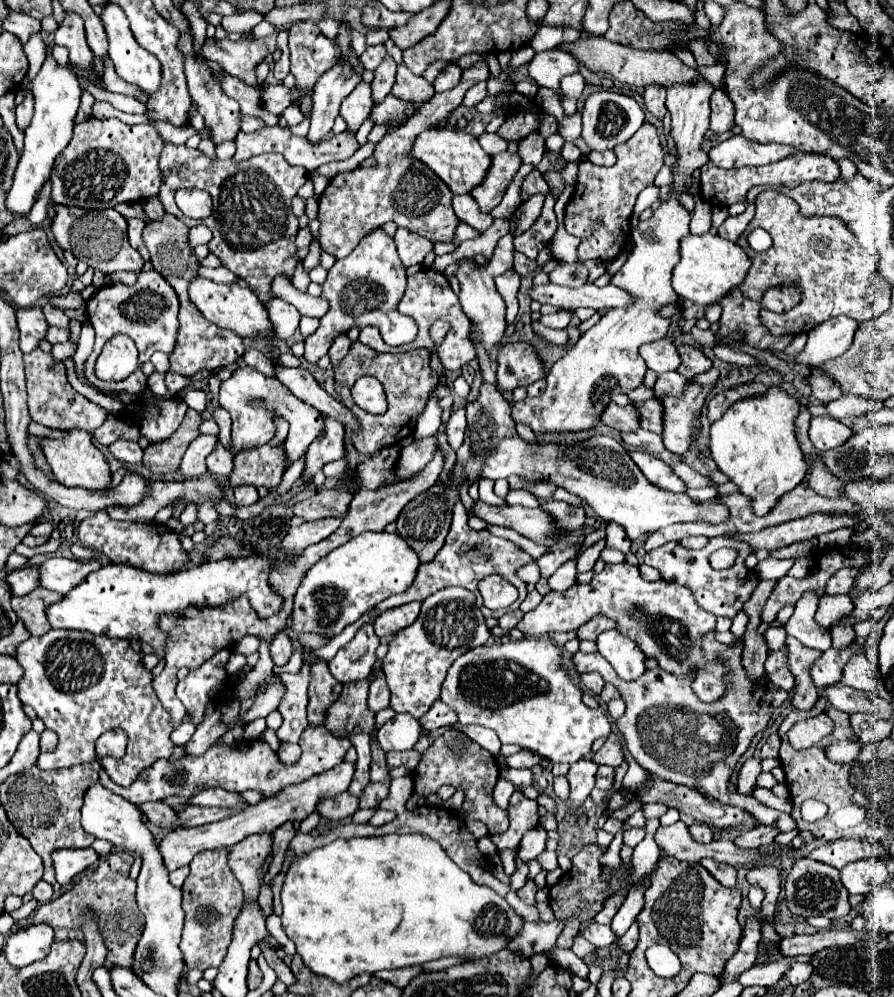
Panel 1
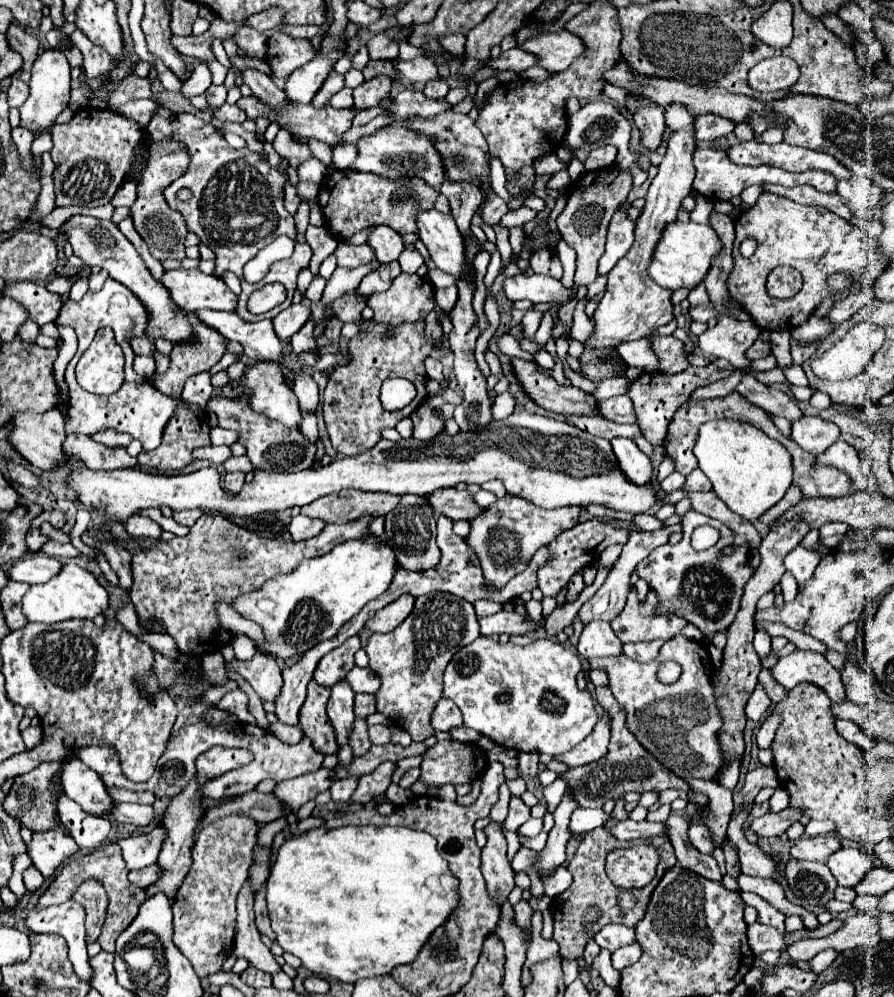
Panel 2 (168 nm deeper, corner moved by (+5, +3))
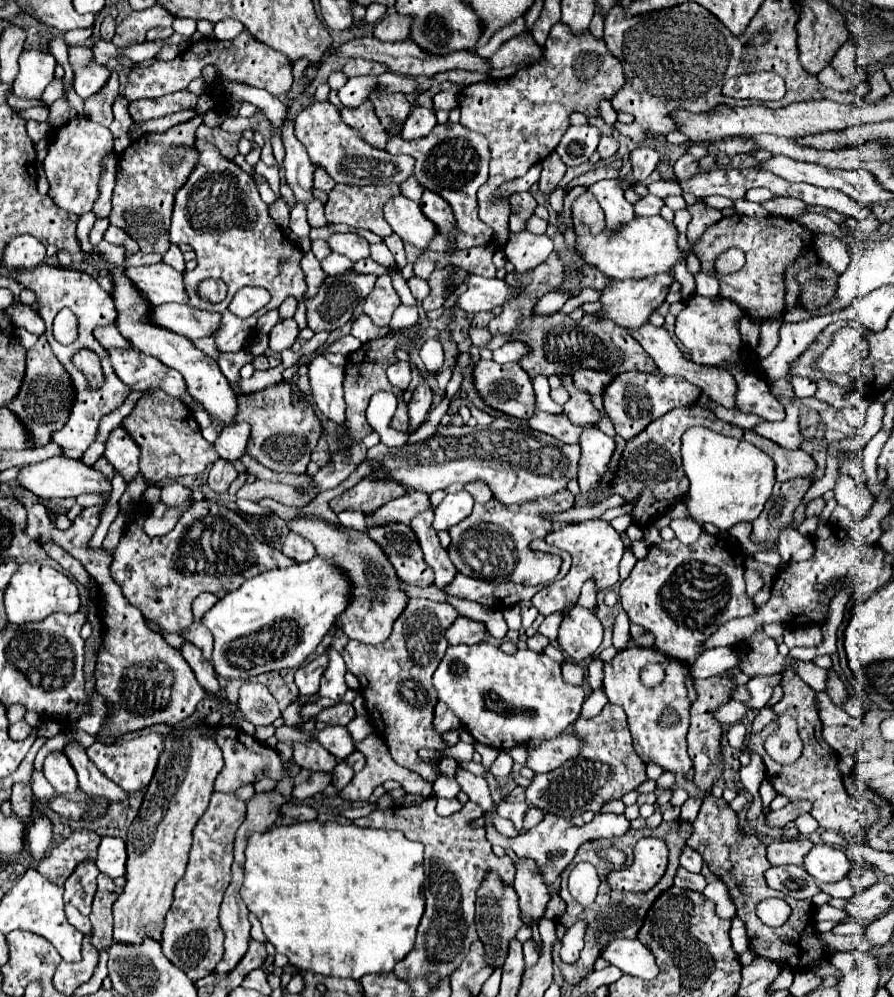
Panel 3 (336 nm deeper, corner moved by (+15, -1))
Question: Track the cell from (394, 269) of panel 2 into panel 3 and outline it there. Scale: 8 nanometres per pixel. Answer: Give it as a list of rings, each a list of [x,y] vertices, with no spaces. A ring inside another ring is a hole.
[[[339,275],[327,277],[315,299],[307,301],[307,325],[317,331],[333,331],[351,315],[351,293],[361,293],[365,299],[375,287],[377,275]]]

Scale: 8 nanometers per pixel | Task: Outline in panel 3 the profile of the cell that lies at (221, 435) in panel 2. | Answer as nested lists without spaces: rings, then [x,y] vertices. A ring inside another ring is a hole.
[[[233,423],[223,427],[221,435],[215,439],[215,449],[221,459],[235,461],[245,453],[245,443],[249,439],[249,425],[243,423]]]

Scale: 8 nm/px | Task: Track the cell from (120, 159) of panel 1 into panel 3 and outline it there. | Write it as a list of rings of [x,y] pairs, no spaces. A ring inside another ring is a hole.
[[[89,117],[69,119],[65,125],[57,127],[49,145],[49,153],[43,161],[43,169],[49,181],[49,197],[55,201],[55,205],[75,215],[89,213],[99,197],[99,183],[105,173],[103,159],[111,153],[113,133]]]

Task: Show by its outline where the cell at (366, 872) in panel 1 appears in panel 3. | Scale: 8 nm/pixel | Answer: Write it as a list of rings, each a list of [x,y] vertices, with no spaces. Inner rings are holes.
[[[305,821],[293,825],[279,825],[265,833],[255,833],[247,841],[245,849],[245,881],[241,887],[241,897],[251,913],[257,915],[261,921],[263,933],[267,941],[283,953],[289,963],[303,971],[313,971],[325,977],[341,977],[341,979],[355,979],[359,981],[367,973],[389,973],[405,955],[411,951],[415,943],[415,933],[419,921],[425,911],[425,897],[423,897],[423,883],[425,883],[425,867],[423,867],[423,845],[417,841],[409,841],[403,837],[401,831],[381,831],[381,829],[363,829],[357,825],[341,825],[335,821]]]

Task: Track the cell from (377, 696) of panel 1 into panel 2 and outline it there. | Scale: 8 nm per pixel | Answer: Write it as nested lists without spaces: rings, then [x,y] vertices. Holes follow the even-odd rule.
[[[359,693],[355,695],[355,717],[369,717],[371,713],[375,713],[375,695],[369,693]]]

